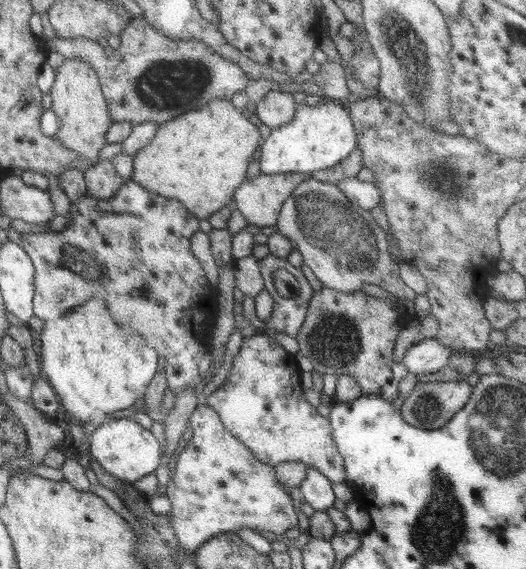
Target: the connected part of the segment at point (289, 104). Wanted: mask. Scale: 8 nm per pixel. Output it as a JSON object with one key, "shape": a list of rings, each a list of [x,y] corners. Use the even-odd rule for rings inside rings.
{"shape":[[[270,91],[254,104],[258,124],[275,129],[291,122],[295,118],[295,110],[299,108],[292,96],[293,94],[283,91]]]}

